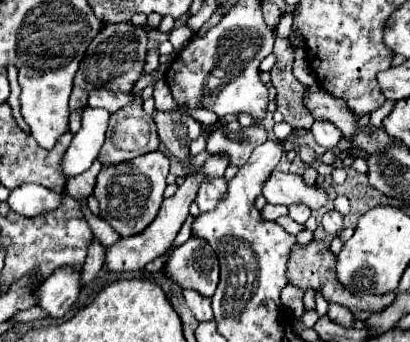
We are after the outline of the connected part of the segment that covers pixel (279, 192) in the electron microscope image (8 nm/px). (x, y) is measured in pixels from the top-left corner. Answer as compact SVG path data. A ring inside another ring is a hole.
M274 171L266 179L262 187L262 195L272 205L292 205L292 203L306 203L312 211L326 205L326 193L314 185L308 187L300 175Z

